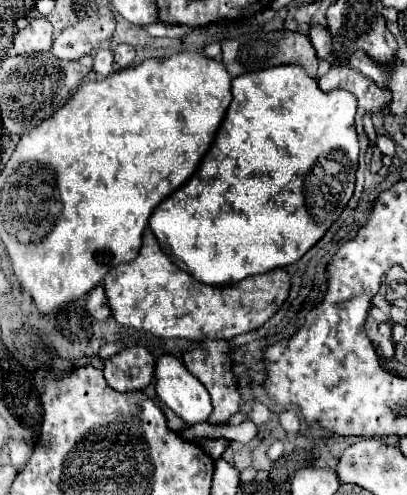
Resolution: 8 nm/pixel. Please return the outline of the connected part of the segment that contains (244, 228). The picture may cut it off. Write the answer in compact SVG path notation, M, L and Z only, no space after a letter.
M280 65L254 73L246 73L232 79L232 103L222 119L220 129L216 131L214 143L204 155L200 167L196 173L180 187L176 189L170 197L166 197L152 213L150 217L150 229L154 231L158 243L162 245L164 253L172 259L172 263L178 269L184 269L188 275L192 275L200 283L208 285L226 285L226 283L236 283L242 281L250 275L266 273L276 267L286 267L290 263L296 263L326 231L328 227L340 217L342 209L350 201L354 193L354 183L356 183L356 167L358 167L358 135L354 127L354 115L356 115L356 97L348 91L330 91L324 93L320 91L316 79L308 77L300 65Z

